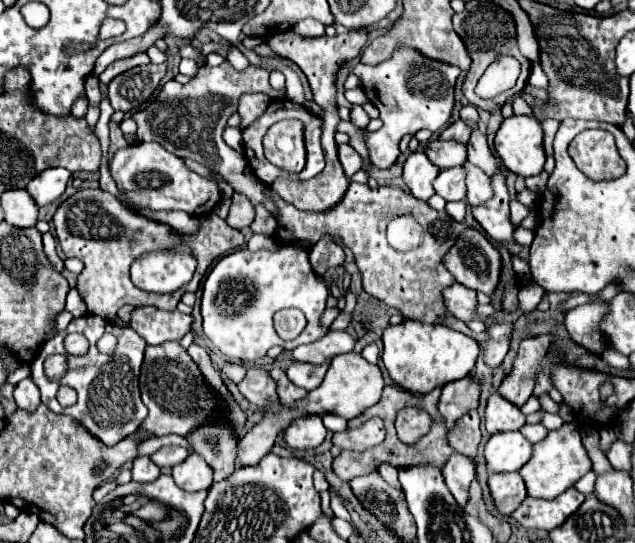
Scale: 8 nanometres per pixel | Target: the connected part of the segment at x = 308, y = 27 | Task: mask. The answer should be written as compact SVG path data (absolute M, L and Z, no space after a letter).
M302 19L298 25L294 25L294 31L300 33L302 37L320 37L324 35L324 25L314 19Z

